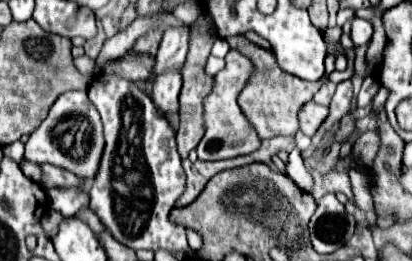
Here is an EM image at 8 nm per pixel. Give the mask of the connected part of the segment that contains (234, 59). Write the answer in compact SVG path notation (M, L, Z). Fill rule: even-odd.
M229 50L225 60L227 66L215 76L213 92L205 98L205 136L195 148L199 160L227 160L249 154L261 146L257 132L253 132L251 124L241 114L241 108L237 104L237 96L241 94L241 90L245 88L253 74L253 62L249 62L249 58L245 58L237 50Z

